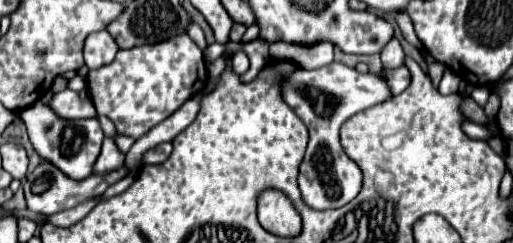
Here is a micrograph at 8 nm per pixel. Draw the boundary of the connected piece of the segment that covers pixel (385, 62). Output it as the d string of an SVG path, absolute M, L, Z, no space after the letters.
M392 37L388 41L388 45L382 49L380 57L382 57L382 67L384 69L396 69L396 67L404 65L404 51L402 51L396 37Z

